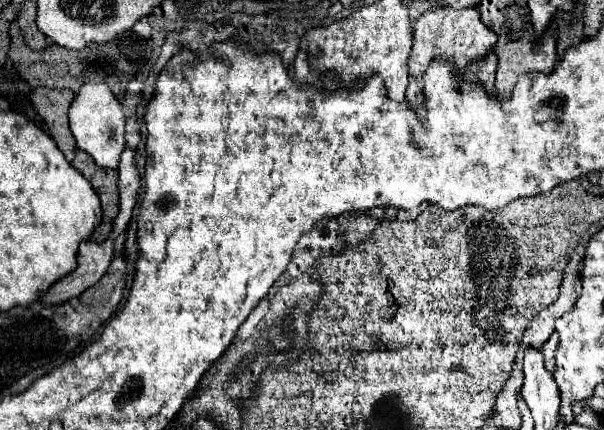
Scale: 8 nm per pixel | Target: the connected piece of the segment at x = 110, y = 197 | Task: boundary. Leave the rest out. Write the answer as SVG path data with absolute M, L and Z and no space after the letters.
M76 148L76 156L72 160L72 166L82 172L82 176L92 184L96 194L102 202L102 222L94 228L92 240L104 242L104 236L110 232L112 218L118 214L118 190L116 190L116 170L100 168L96 162L84 154L80 148Z

